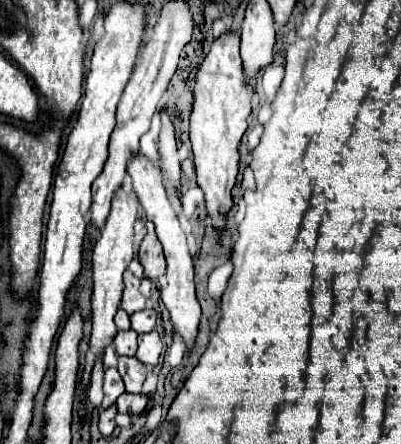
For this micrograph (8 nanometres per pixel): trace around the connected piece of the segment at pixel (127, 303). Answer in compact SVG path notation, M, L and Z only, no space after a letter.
M128 270L124 272L124 296L122 296L122 310L128 314L134 314L138 310L144 310L146 298L140 292L140 280L130 274Z

